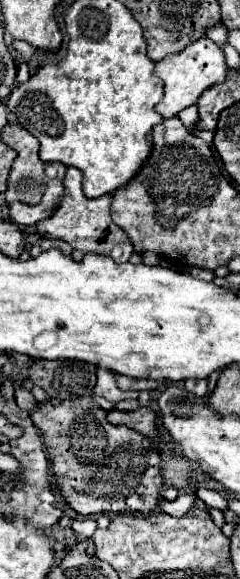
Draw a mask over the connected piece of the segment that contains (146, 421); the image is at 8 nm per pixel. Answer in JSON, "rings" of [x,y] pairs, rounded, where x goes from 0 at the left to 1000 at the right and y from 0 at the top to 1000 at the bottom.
{"rings":[[[579,703],[563,710],[454,710],[446,713],[454,731],[471,734],[521,734],[604,755],[654,755],[646,741],[646,710],[629,703]]]}

